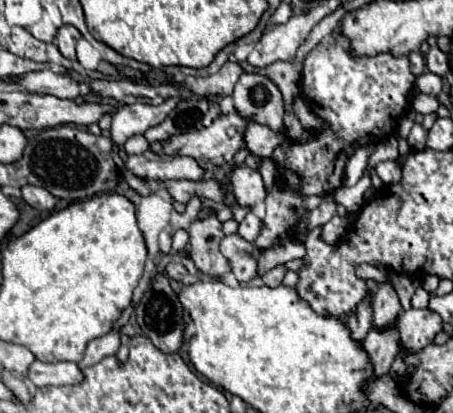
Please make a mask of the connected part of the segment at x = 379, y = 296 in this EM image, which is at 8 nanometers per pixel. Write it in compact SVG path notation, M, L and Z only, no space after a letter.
M389 281L377 283L377 285L379 289L375 291L375 297L373 297L373 325L381 329L381 327L389 327L395 321L395 317L401 311L401 303L399 303L397 291Z

